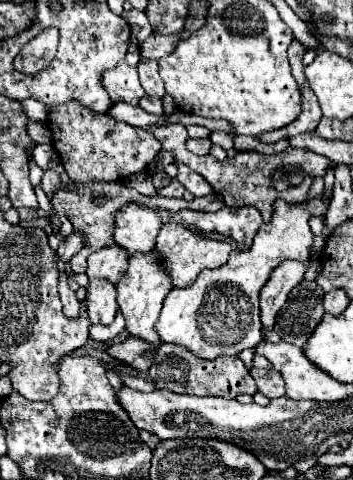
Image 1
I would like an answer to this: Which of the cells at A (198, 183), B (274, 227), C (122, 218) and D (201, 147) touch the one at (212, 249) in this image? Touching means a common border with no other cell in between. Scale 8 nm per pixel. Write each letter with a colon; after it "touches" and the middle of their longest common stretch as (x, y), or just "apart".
A: apart
B: touches (204, 270)
C: touches (158, 234)
D: apart

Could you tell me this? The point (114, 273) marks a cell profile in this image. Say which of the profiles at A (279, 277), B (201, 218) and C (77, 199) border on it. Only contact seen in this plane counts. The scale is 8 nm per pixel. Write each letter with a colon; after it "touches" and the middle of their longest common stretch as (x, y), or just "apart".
A: apart
B: apart
C: touches (96, 251)

